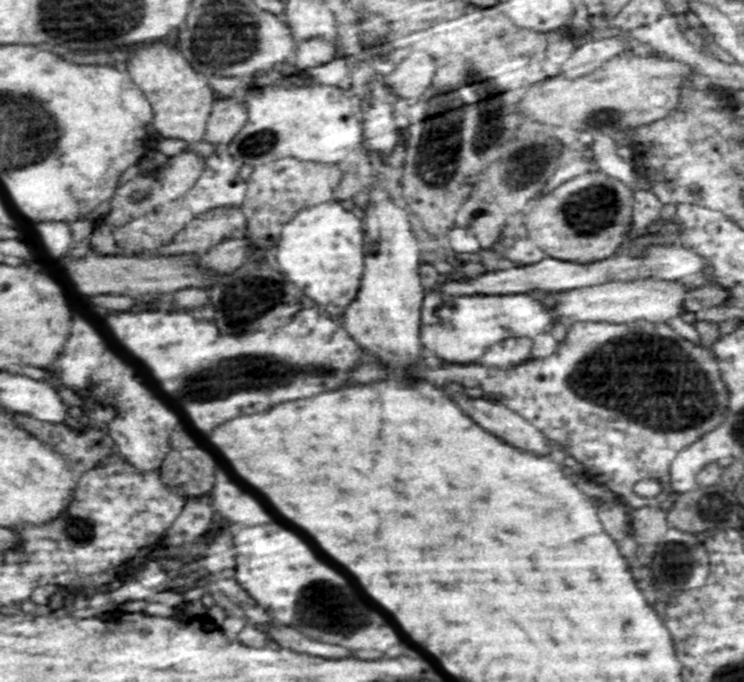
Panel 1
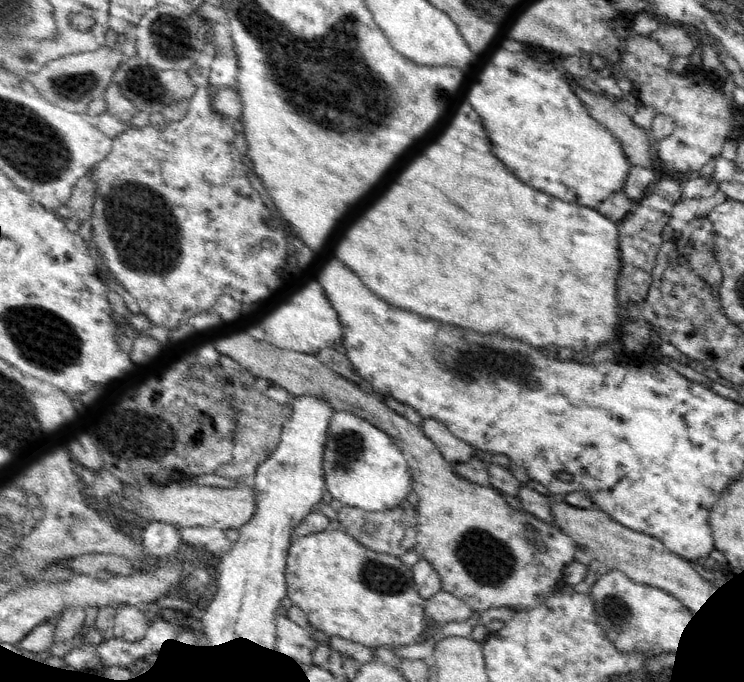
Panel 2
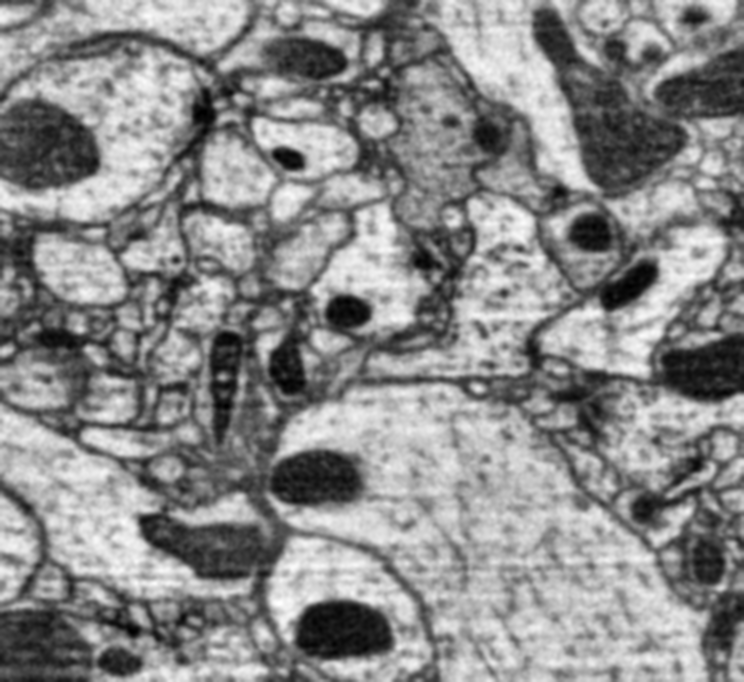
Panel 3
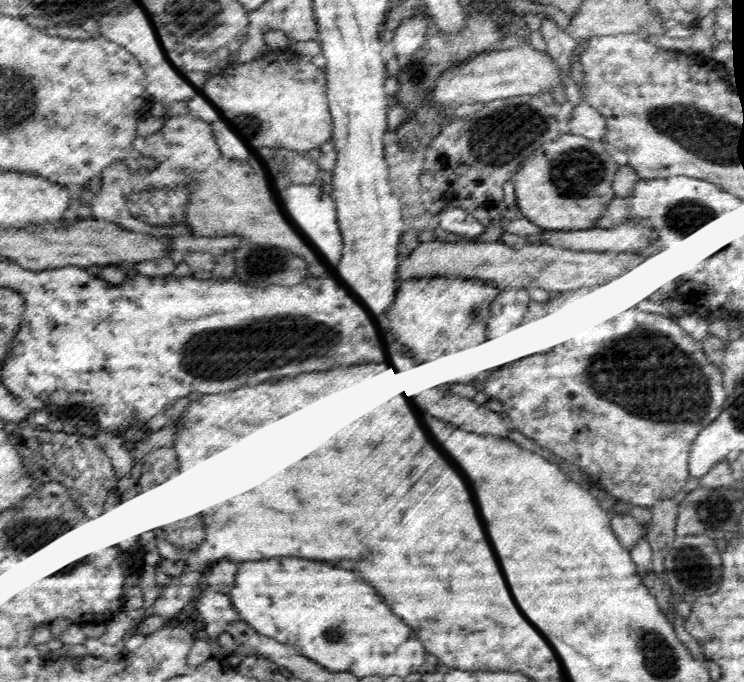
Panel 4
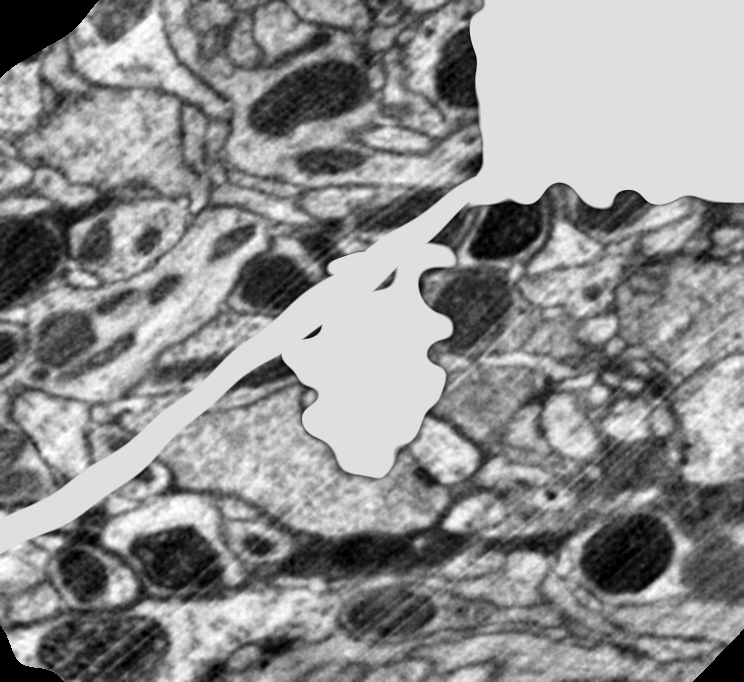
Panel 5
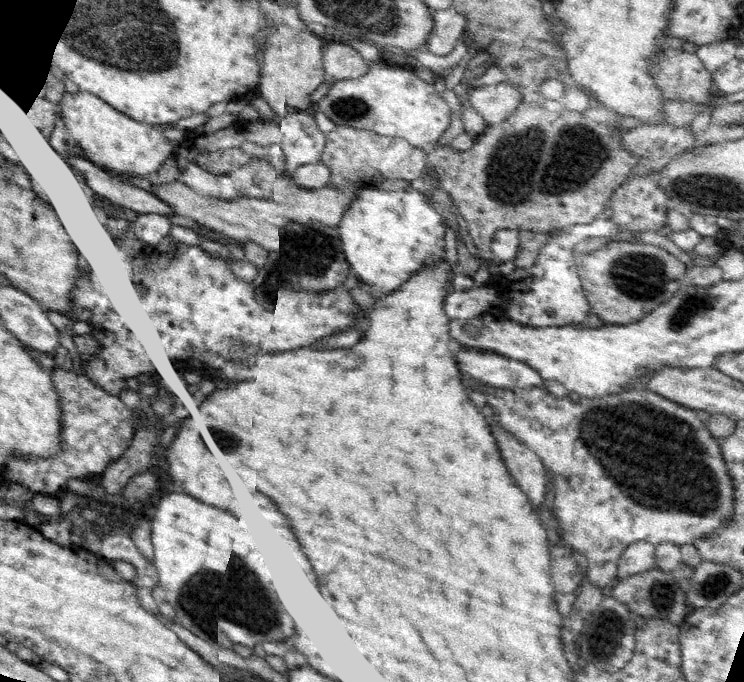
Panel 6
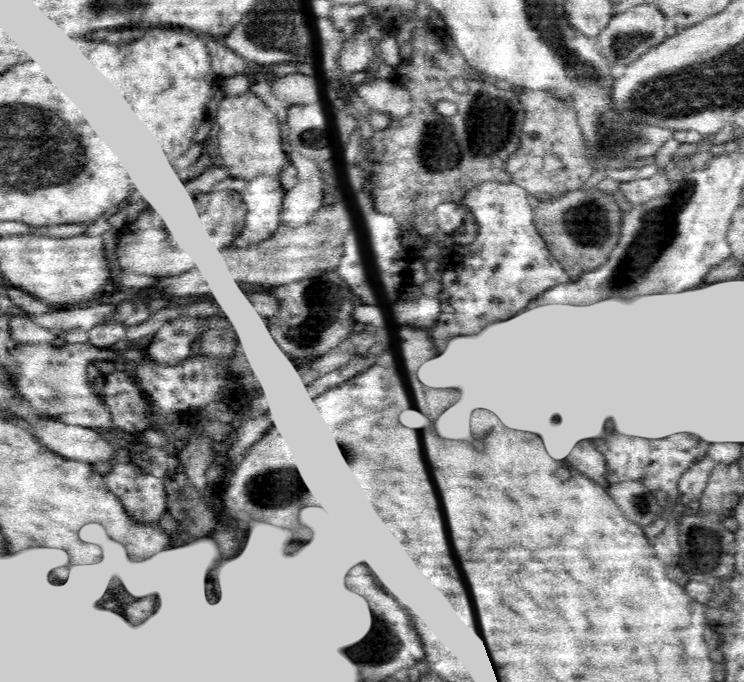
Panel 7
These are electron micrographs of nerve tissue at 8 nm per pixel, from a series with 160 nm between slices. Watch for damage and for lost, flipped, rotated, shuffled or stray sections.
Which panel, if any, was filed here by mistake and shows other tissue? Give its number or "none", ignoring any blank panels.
5

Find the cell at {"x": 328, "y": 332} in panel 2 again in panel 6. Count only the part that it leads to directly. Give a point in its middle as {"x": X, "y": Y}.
{"x": 701, "y": 322}

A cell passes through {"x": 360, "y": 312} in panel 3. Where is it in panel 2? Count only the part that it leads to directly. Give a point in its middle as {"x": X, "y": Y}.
{"x": 364, "y": 468}

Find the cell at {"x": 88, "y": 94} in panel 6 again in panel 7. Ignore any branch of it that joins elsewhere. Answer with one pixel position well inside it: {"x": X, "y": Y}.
{"x": 69, "y": 272}

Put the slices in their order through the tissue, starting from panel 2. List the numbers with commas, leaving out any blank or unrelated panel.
2, 4, 1, 6, 7, 3

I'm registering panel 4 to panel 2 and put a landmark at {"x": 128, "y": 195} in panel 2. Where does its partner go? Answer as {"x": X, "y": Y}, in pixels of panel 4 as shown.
{"x": 668, "y": 398}

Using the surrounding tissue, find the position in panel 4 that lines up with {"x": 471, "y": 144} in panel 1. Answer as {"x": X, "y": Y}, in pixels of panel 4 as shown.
{"x": 450, "y": 119}

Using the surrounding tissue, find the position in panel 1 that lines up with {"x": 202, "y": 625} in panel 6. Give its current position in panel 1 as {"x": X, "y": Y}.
{"x": 326, "y": 634}

